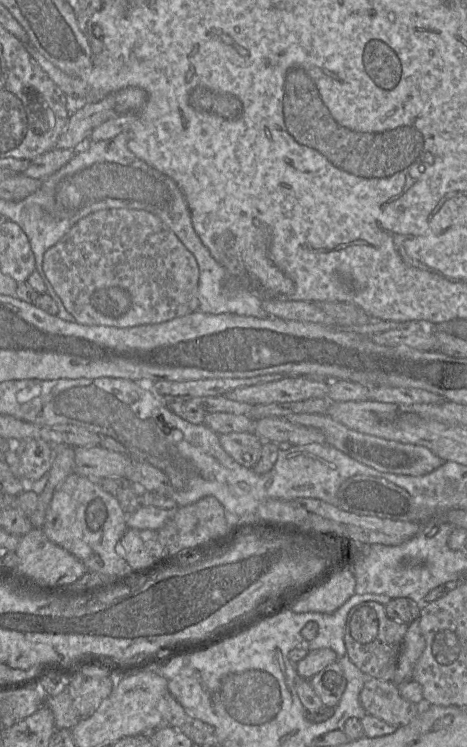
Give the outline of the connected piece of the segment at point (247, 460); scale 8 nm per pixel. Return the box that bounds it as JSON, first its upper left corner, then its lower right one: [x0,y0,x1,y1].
[219,431,264,468]

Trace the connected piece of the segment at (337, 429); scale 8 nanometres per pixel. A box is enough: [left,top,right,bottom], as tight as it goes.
[285,413,446,476]

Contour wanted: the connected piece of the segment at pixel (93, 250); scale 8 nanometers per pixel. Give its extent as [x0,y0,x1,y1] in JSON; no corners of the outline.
[43,209,199,328]

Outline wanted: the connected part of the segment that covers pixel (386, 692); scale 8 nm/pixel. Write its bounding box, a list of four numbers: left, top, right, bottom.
[360,677,420,728]

